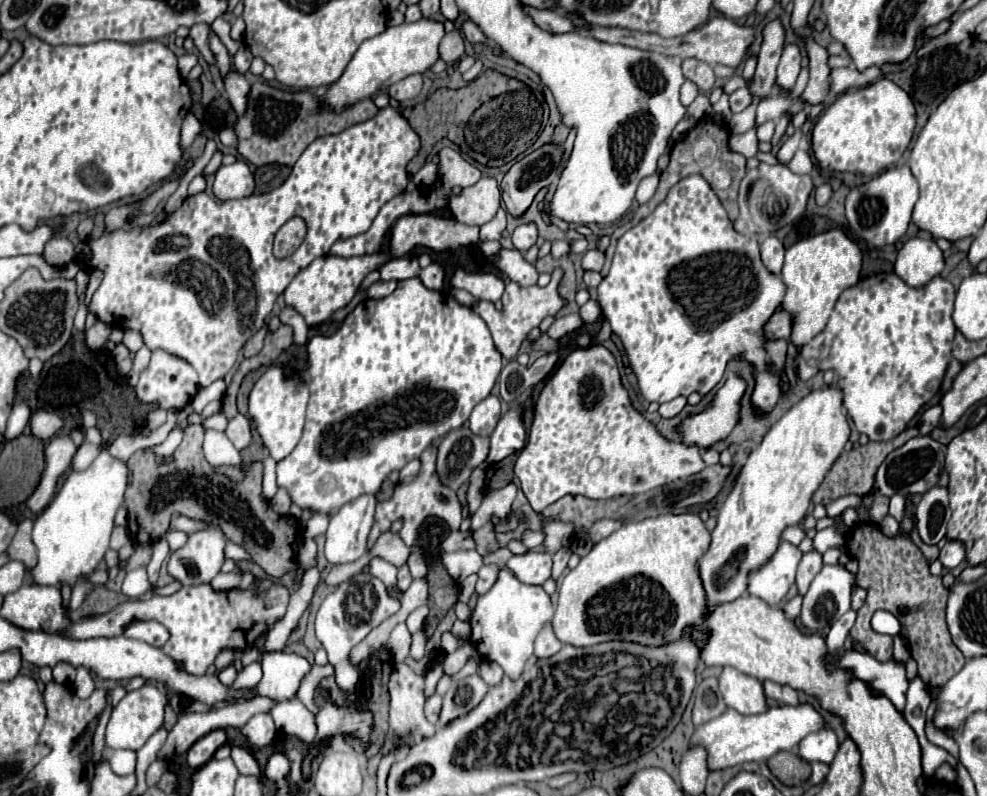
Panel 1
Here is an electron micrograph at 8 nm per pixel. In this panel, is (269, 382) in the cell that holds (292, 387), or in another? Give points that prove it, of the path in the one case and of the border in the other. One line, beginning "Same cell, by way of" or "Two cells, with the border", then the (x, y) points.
Same cell, by way of (281, 392)

